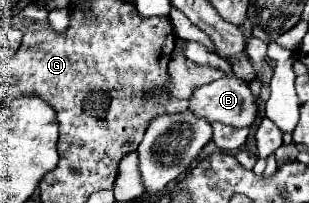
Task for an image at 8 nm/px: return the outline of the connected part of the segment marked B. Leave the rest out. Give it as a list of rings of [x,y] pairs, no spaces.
[[[217,79],[209,85],[193,89],[189,109],[205,121],[219,121],[231,127],[249,127],[257,117],[259,99],[239,79]]]

